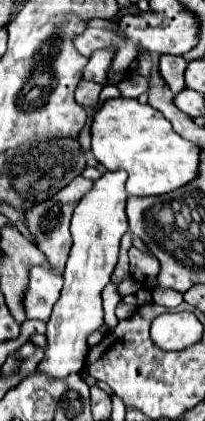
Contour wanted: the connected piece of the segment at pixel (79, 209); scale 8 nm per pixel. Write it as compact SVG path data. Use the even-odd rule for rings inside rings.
M124 170L106 172L100 180L94 182L94 188L78 202L74 210L70 224L74 244L64 270L64 288L48 320L44 358L36 366L36 372L42 372L52 380L62 380L68 374L76 374L82 370L88 354L86 338L104 324L102 290L110 282L112 270L118 262L120 238L128 230L128 218L124 212L128 194L124 190L124 184Z

